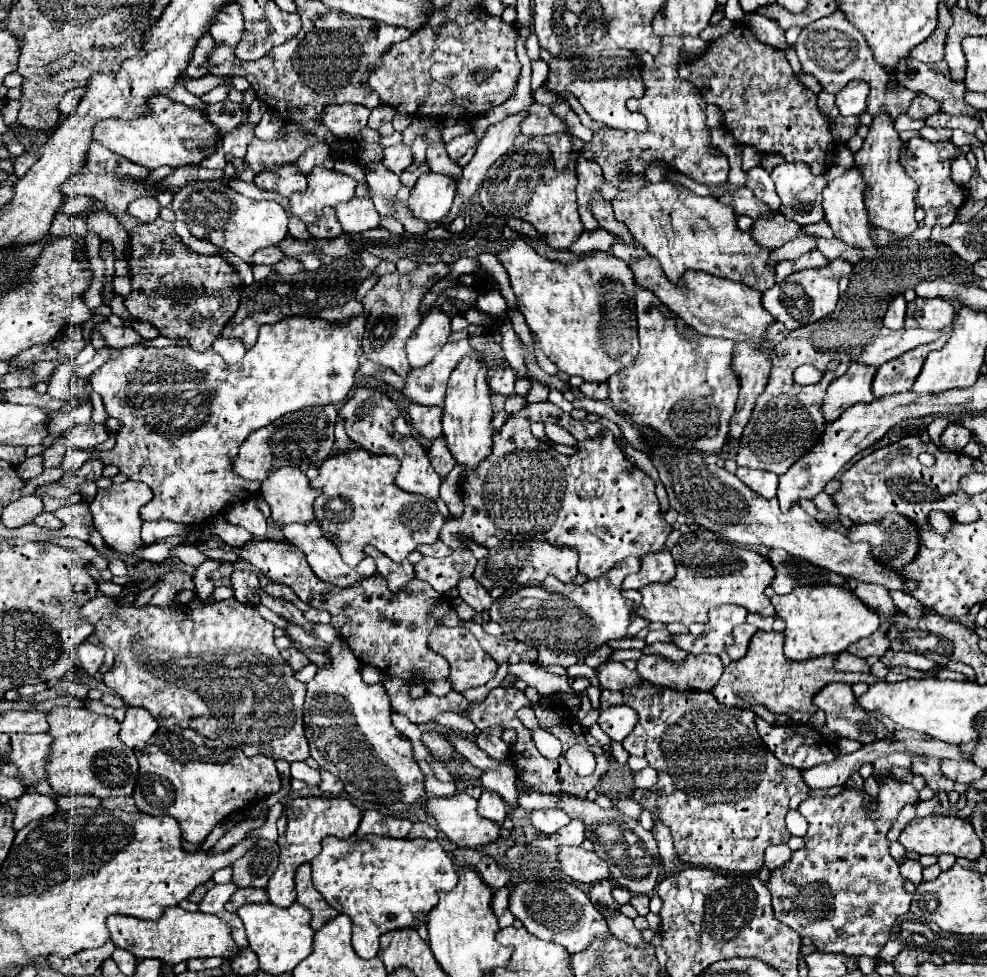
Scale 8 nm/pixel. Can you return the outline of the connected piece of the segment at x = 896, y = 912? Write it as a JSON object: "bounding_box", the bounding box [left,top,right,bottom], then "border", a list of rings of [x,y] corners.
{"bounding_box":[768,776,918,958],"border":[[[888,776],[886,784],[880,786],[876,802],[876,820],[870,818],[870,806],[862,804],[862,792],[844,790],[838,796],[810,796],[798,810],[808,820],[808,832],[804,836],[806,846],[792,852],[790,862],[770,872],[768,890],[772,894],[774,918],[796,930],[802,938],[810,938],[820,952],[846,954],[846,956],[870,956],[878,958],[880,950],[890,938],[890,928],[898,916],[906,914],[916,892],[916,886],[904,880],[898,872],[898,864],[888,852],[886,834],[896,820],[898,812],[906,804],[918,802],[918,790],[912,784],[894,780]]]}

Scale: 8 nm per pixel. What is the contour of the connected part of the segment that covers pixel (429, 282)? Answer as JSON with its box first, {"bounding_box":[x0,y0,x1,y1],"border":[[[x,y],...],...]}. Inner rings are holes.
{"bounding_box":[362,264,450,378],"border":[[[422,264],[418,270],[414,270],[410,274],[392,272],[392,274],[384,274],[379,278],[376,285],[362,300],[363,309],[366,310],[366,332],[364,332],[362,346],[364,346],[364,354],[370,360],[380,362],[382,366],[386,366],[406,378],[406,374],[410,372],[410,366],[408,366],[408,358],[404,354],[404,346],[406,346],[406,340],[410,338],[410,334],[414,332],[414,328],[422,320],[420,302],[422,302],[424,294],[440,278],[444,278],[448,274],[450,274],[450,268],[446,264],[432,264],[432,266]]]}

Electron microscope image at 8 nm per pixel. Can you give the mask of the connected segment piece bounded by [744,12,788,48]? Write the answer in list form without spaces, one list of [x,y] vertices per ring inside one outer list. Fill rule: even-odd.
[[[750,12],[750,14],[746,14],[744,22],[750,26],[752,34],[762,44],[768,44],[774,48],[786,48],[788,46],[786,38],[784,38],[784,30],[780,30],[780,26],[776,26],[776,22],[772,22],[770,18],[766,18],[766,16],[760,18],[756,12]]]

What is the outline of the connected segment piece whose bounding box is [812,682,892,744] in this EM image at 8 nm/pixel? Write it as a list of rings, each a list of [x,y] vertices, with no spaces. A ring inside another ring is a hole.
[[[830,682],[814,696],[812,702],[820,710],[824,710],[826,726],[840,738],[852,738],[862,744],[870,744],[892,734],[882,726],[878,718],[870,716],[860,706],[856,706],[854,700],[856,696],[850,684]]]

